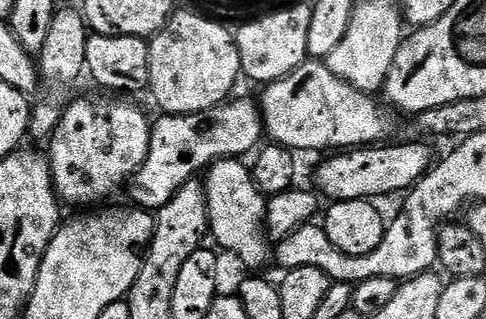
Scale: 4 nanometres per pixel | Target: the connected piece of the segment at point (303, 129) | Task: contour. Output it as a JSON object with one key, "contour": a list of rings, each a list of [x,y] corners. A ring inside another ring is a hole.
{"contour":[[[307,60],[286,78],[269,83],[262,98],[260,111],[265,135],[275,144],[295,152],[310,150],[359,149],[384,141],[394,130],[394,122],[389,114],[379,106],[373,95],[360,92],[346,81],[340,80],[326,64],[320,60]]]}

